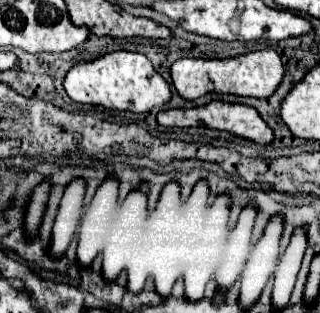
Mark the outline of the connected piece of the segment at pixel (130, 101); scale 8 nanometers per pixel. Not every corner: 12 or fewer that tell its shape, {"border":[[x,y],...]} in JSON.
{"border":[[144,54],[74,64],[74,102],[128,112],[162,108],[168,82]]}

